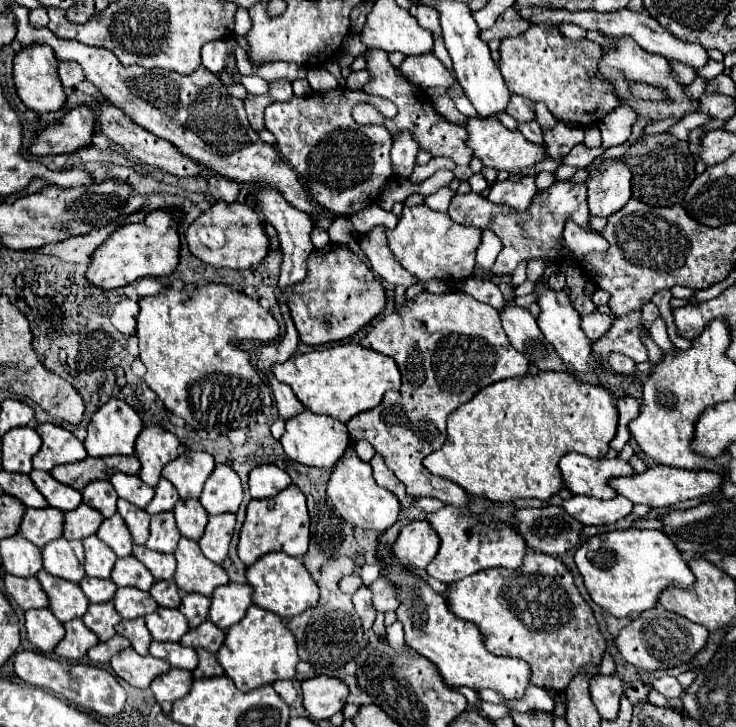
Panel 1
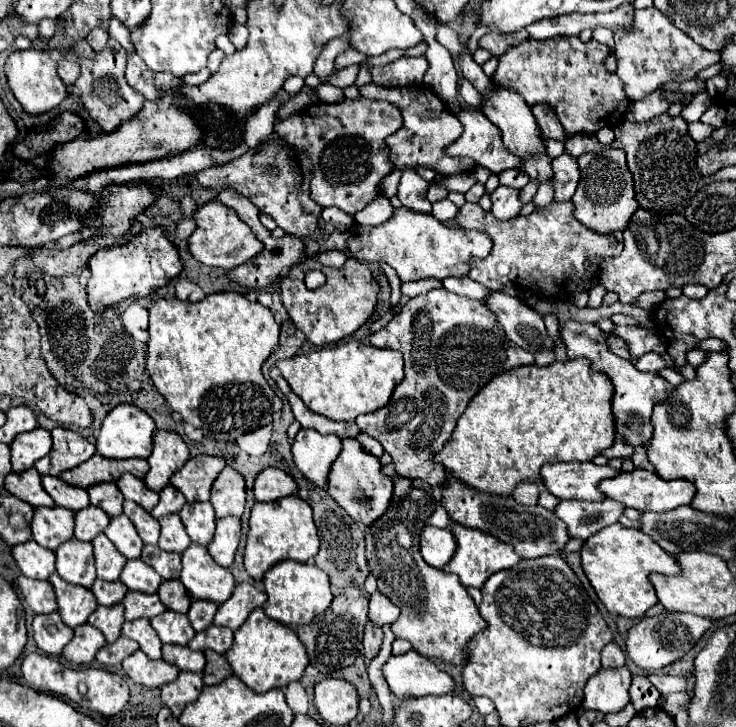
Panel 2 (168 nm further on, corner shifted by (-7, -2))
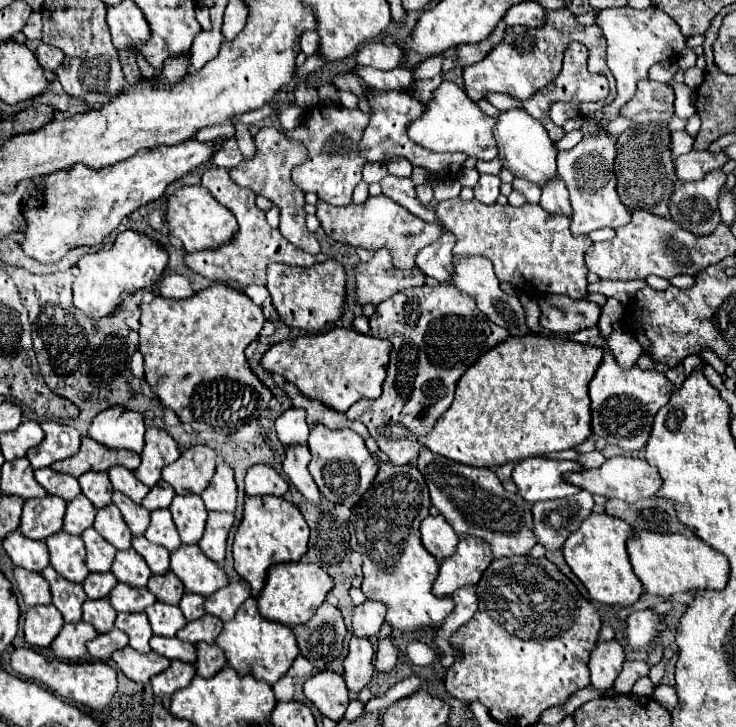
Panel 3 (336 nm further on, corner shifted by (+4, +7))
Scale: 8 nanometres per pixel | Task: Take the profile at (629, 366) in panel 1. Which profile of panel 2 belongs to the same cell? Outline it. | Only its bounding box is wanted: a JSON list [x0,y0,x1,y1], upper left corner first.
[604,334,630,360]

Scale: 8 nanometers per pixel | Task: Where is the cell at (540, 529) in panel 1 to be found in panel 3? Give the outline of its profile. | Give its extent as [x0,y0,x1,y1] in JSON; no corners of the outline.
[417,449,537,557]

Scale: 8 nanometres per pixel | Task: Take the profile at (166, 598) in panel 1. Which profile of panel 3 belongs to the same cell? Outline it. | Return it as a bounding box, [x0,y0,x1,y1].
[147,571,185,605]

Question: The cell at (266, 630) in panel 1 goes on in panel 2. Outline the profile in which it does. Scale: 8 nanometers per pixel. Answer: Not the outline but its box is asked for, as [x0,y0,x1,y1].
[226,608,308,692]

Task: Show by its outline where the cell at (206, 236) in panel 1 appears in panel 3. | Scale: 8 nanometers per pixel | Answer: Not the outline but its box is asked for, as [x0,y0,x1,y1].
[165,185,237,253]

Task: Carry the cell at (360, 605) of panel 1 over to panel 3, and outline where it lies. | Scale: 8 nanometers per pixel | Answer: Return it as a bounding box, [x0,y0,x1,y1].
[343,637,375,693]

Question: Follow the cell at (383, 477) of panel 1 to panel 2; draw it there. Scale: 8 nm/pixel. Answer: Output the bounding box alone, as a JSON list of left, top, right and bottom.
[366,463,486,666]

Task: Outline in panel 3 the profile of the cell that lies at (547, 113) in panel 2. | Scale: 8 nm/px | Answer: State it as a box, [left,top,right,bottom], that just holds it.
[523,43,609,141]

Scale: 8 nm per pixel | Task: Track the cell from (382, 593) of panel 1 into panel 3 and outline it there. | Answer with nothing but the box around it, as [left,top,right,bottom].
[351,599,385,637]

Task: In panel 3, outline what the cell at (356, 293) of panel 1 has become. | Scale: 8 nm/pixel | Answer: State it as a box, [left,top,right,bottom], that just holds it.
[267,259,347,333]

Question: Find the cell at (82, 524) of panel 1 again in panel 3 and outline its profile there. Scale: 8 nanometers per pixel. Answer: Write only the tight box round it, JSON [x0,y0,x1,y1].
[63,495,95,535]

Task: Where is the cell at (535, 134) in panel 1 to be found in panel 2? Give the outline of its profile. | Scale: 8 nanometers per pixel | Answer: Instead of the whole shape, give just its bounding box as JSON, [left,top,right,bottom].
[524,154,552,184]

